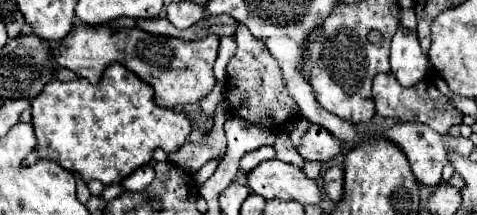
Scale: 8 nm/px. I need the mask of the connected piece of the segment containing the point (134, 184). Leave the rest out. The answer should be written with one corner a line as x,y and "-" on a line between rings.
146,164
142,166
142,168
138,168
134,174
130,174
124,182
122,182
122,186
124,186
124,190
142,190
142,188
146,188
154,179
155,171
153,167

